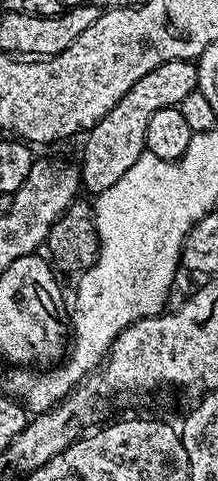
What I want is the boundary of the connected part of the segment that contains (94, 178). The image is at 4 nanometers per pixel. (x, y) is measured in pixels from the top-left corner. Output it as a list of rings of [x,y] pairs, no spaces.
[[[186,59],[166,61],[158,65],[158,69],[150,69],[142,81],[134,81],[130,93],[126,93],[122,101],[118,101],[118,105],[114,105],[114,109],[110,109],[110,113],[106,113],[106,117],[102,117],[102,121],[98,121],[98,125],[94,125],[83,140],[84,160],[80,167],[78,163],[78,179],[83,190],[85,187],[89,196],[95,197],[110,189],[110,185],[114,185],[114,181],[118,181],[118,177],[122,177],[122,173],[126,173],[126,169],[130,169],[130,165],[145,154],[144,138],[150,117],[154,117],[158,109],[180,107],[183,99],[196,90],[196,64]]]

